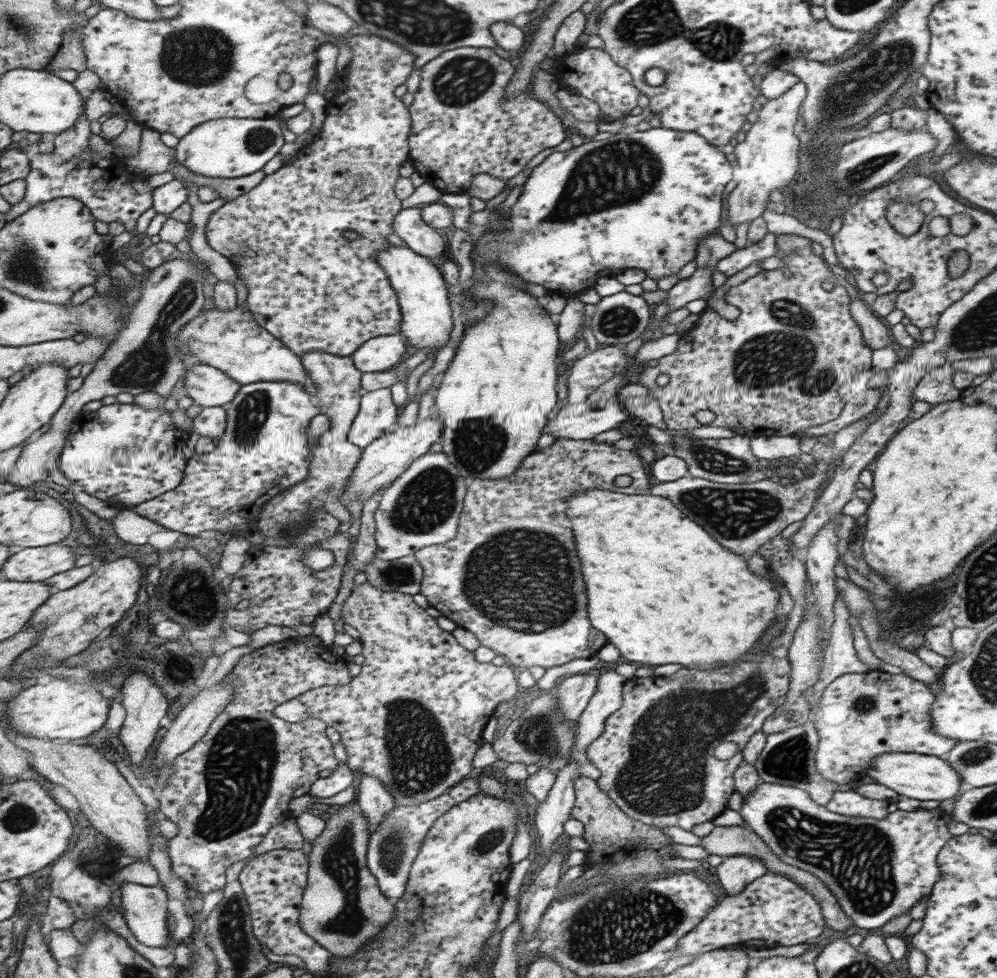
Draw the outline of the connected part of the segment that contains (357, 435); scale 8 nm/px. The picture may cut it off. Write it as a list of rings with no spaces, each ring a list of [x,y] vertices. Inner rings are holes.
[[[391,388],[363,392],[359,414],[351,424],[351,444],[367,448],[379,437],[396,429],[400,412],[391,398]]]

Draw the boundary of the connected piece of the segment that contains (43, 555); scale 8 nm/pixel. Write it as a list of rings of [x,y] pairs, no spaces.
[[[59,543],[30,549],[19,549],[6,562],[3,578],[15,582],[46,582],[52,576],[75,568],[73,547]]]

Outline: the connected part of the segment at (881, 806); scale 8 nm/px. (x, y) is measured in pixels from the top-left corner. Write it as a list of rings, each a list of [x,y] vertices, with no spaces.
[[[843,788],[835,791],[824,807],[843,816],[881,820],[896,809],[895,803],[896,799],[875,800],[865,798],[853,791],[853,788]]]

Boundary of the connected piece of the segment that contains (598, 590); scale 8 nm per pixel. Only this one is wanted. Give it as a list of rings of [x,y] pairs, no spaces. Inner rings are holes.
[[[587,490],[570,494],[563,502],[565,510],[557,514],[555,519],[561,527],[569,526],[571,534],[575,538],[575,552],[581,564],[581,574],[585,582],[585,594],[587,594],[587,616],[593,629],[598,630],[607,639],[607,643],[612,644],[618,651],[623,661],[631,662],[635,665],[661,666],[661,664],[681,664],[681,666],[691,666],[691,669],[707,671],[713,668],[715,662],[727,664],[733,662],[735,658],[743,656],[751,646],[755,646],[757,638],[761,632],[769,626],[773,620],[775,612],[773,608],[779,610],[777,602],[779,590],[782,586],[768,573],[766,576],[753,575],[747,569],[746,561],[738,554],[719,546],[715,539],[711,538],[705,530],[701,530],[697,524],[693,524],[689,518],[685,518],[670,500],[660,496],[653,496],[649,493],[643,495],[628,495],[623,493],[609,492],[607,490]]]

